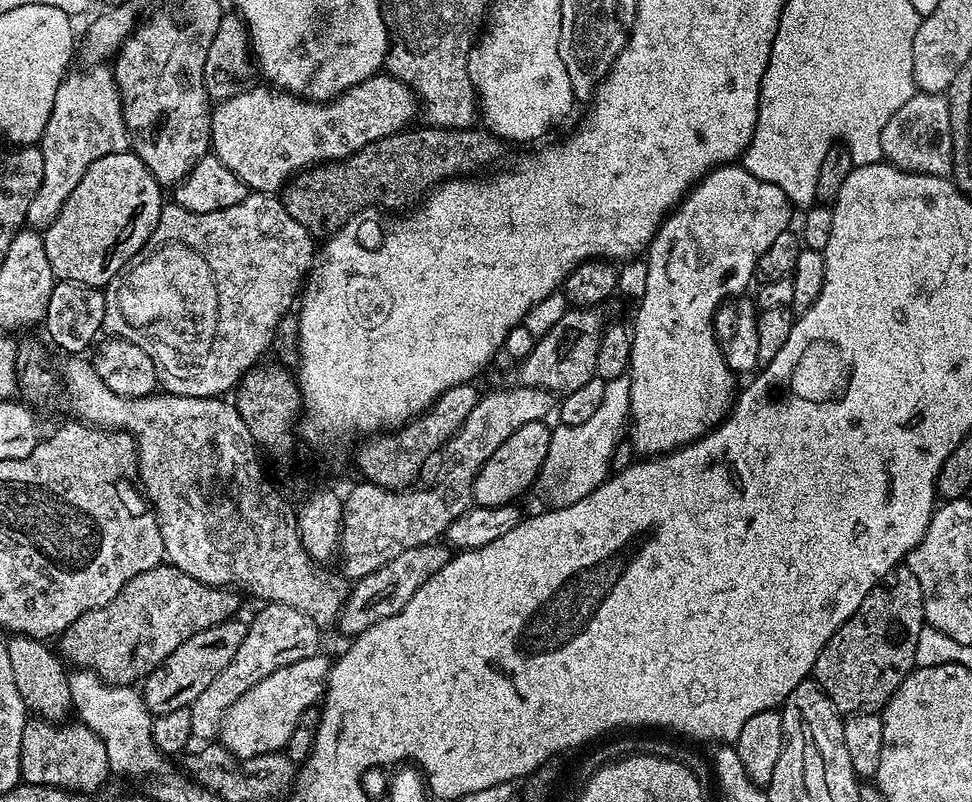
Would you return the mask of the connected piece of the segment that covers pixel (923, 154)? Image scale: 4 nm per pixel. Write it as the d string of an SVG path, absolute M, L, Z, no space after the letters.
M917 91L882 126L882 154L887 163L904 172L946 176L952 174L952 127L947 95Z

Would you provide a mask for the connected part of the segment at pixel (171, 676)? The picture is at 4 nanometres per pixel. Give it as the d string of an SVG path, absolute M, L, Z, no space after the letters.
M240 618L223 620L216 628L202 630L202 634L194 634L194 638L186 638L170 658L166 658L152 673L142 681L144 705L153 717L169 714L172 710L189 707L195 699L206 690L210 682L217 679L234 659L242 640L246 638L248 624Z

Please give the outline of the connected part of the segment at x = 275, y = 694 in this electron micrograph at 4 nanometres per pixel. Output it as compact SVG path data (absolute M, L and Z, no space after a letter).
M317 654L310 658L302 658L302 662L293 662L288 666L275 670L258 682L256 686L250 687L246 694L224 712L224 719L219 724L219 743L224 745L238 758L254 758L267 752L278 752L287 749L290 742L290 734L294 734L294 726L298 726L298 718L306 714L306 710L317 707L321 703L325 687L328 683L328 669L330 660L324 654Z

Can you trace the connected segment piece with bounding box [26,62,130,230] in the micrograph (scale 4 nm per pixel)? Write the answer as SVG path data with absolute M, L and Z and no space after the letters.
M104 62L84 67L88 68L81 72L69 71L58 86L58 94L54 94L54 110L50 110L50 120L46 122L46 130L38 145L42 154L42 186L38 186L38 194L34 194L30 202L27 227L48 228L54 218L58 218L58 210L62 210L66 198L70 198L74 186L82 182L82 174L86 174L98 158L129 151L120 88L113 69Z

